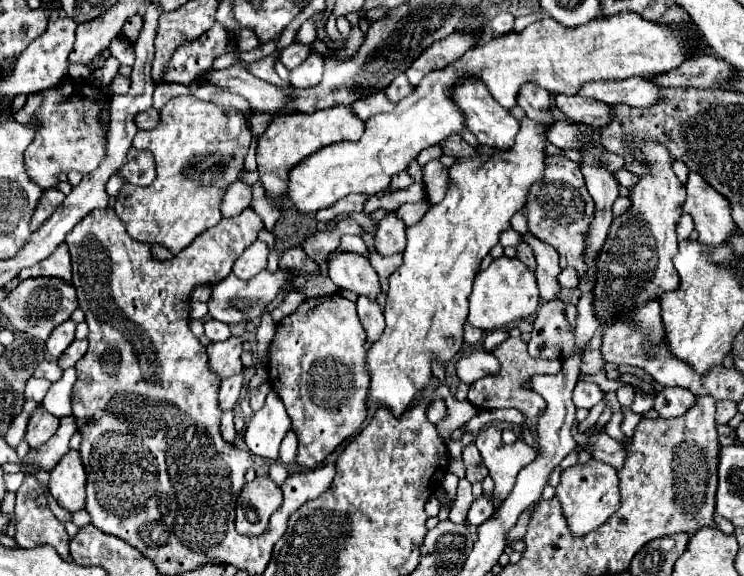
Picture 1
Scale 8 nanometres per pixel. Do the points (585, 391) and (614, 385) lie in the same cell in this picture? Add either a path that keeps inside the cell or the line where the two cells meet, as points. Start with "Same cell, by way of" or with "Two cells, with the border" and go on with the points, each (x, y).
Two cells, with the border (579, 381), (587, 380), (587, 382), (596, 382), (600, 386), (601, 390), (603, 390), (603, 392), (605, 393)

